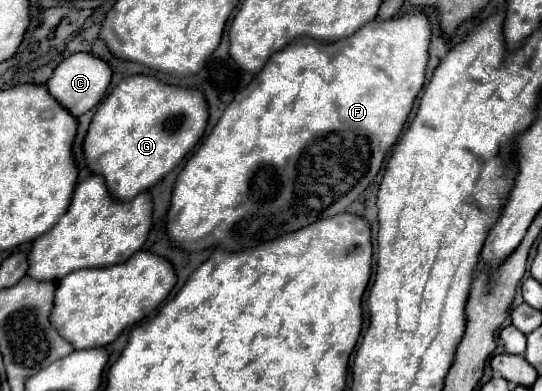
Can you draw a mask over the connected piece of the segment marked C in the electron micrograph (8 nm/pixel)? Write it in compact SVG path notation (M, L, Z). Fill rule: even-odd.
M78 52L78 54L68 56L66 60L62 60L56 66L56 70L54 70L52 78L46 82L46 86L48 86L50 94L70 110L72 116L80 116L102 100L102 96L106 94L106 88L110 86L110 80L112 80L112 68L108 62L104 62L102 58L98 58L90 52Z

